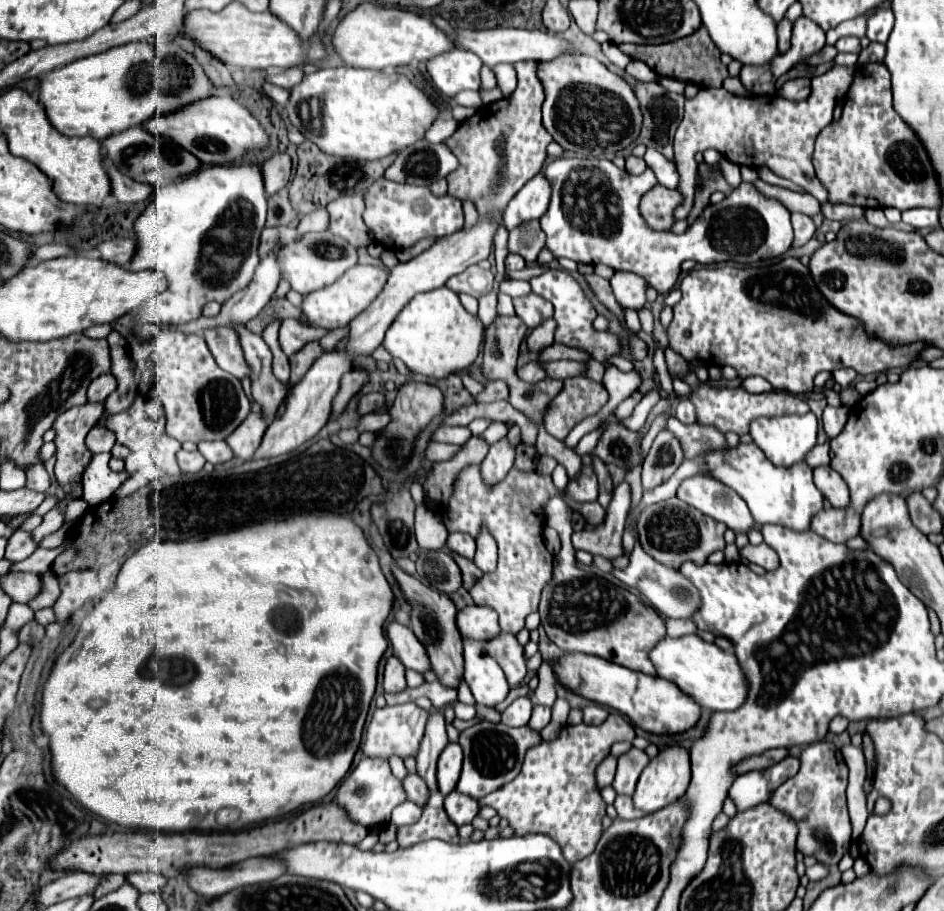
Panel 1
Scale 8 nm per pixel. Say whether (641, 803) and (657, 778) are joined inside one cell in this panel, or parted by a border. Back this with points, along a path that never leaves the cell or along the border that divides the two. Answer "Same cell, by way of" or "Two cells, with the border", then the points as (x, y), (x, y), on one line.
Same cell, by way of (652, 791)

